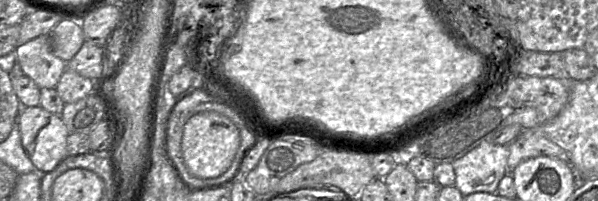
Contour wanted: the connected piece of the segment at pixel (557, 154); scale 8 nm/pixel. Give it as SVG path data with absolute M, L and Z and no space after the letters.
M522 131L509 145L508 169L511 173L516 166L529 158L546 156L569 162L568 153L557 143L533 131Z

